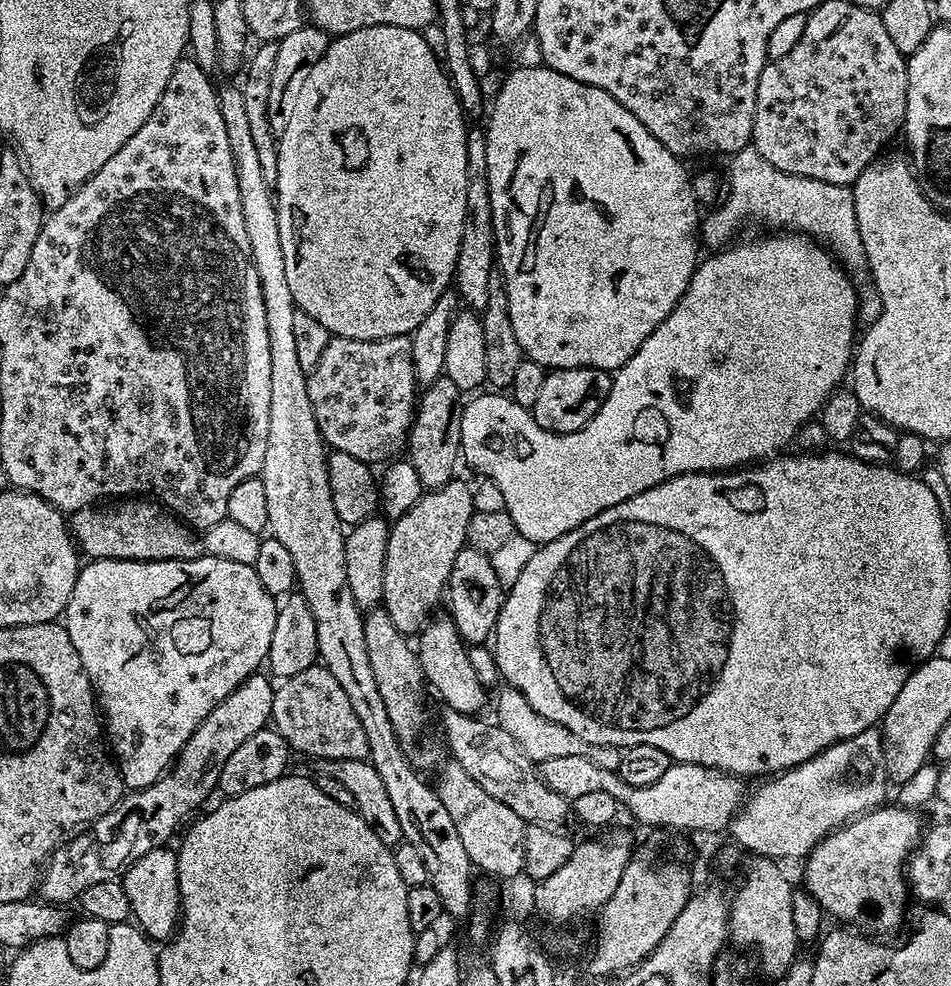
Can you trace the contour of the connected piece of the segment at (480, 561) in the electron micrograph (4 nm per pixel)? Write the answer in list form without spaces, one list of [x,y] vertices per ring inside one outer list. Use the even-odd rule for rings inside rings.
[[[465,546],[454,558],[452,573],[446,589],[447,611],[458,626],[458,634],[465,644],[487,645],[493,639],[500,607],[504,605],[505,587],[500,583],[498,574],[494,574],[491,555]]]

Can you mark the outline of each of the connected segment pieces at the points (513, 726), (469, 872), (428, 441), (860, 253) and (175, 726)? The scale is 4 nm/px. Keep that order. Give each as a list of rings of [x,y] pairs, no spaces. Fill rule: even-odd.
[[[504,686],[501,690],[500,697],[496,700],[494,720],[502,730],[506,730],[506,734],[510,734],[510,738],[514,738],[514,742],[518,742],[518,746],[522,746],[529,758],[537,762],[576,754],[590,758],[598,766],[602,766],[602,770],[615,772],[619,769],[621,749],[599,748],[596,744],[582,742],[582,738],[578,738],[578,734],[570,734],[566,726],[558,726],[558,722],[550,722],[550,718],[542,718],[542,714],[538,714],[538,710],[534,710],[530,702],[526,702],[526,698],[517,688]]]
[[[221,83],[218,91],[218,110],[222,110],[226,138],[234,154],[238,199],[242,202],[242,219],[246,222],[252,265],[258,270],[258,282],[262,286],[266,334],[270,334],[270,434],[266,438],[266,458],[258,477],[262,486],[266,486],[268,526],[271,535],[276,536],[278,542],[286,546],[290,558],[294,558],[299,595],[306,598],[314,614],[319,663],[328,668],[338,686],[346,690],[346,698],[350,698],[350,706],[354,706],[354,714],[358,714],[358,722],[362,722],[362,734],[366,734],[368,743],[368,759],[386,785],[404,840],[415,846],[425,859],[428,883],[438,890],[445,913],[449,917],[467,917],[474,907],[474,869],[470,854],[466,854],[462,838],[458,835],[458,826],[454,826],[454,818],[450,818],[446,806],[442,806],[442,798],[438,798],[435,787],[429,781],[427,784],[424,781],[427,779],[416,771],[406,754],[402,754],[394,726],[390,726],[390,714],[386,714],[386,702],[382,702],[382,694],[378,694],[374,670],[370,670],[362,610],[354,602],[354,594],[350,594],[350,586],[346,582],[346,532],[330,498],[326,445],[314,418],[314,406],[310,406],[308,372],[302,362],[298,362],[298,350],[294,343],[294,314],[298,309],[286,279],[286,258],[282,254],[282,234],[278,234],[274,188],[262,175],[262,166],[254,151],[240,84]]]
[[[445,375],[427,385],[425,392],[428,393],[419,397],[414,409],[412,429],[408,432],[406,458],[414,466],[414,470],[418,470],[418,478],[425,489],[439,490],[453,483],[457,475],[456,463],[459,465],[462,460],[460,443],[464,404],[460,388],[454,386],[454,382],[450,382],[450,378]]]
[[[751,146],[735,152],[727,164],[726,191],[719,203],[709,211],[713,212],[705,215],[698,225],[698,236],[703,247],[705,244],[708,250],[721,250],[733,243],[741,235],[740,228],[748,223],[765,224],[768,230],[787,230],[815,240],[827,248],[849,273],[863,273],[867,269],[868,259],[858,234],[854,194],[849,185],[783,173]]]
[[[207,554],[193,560],[163,560],[162,562],[146,562],[145,560],[93,560],[89,559],[81,567],[78,578],[74,582],[74,590],[70,594],[70,602],[64,608],[62,623],[70,634],[70,642],[74,642],[74,650],[78,650],[78,658],[82,658],[82,666],[90,678],[96,693],[99,711],[102,713],[102,724],[106,729],[106,740],[114,753],[114,759],[124,780],[125,789],[145,788],[164,775],[172,767],[172,761],[186,746],[190,734],[198,730],[198,726],[248,676],[257,671],[256,668],[265,663],[270,650],[270,638],[274,638],[274,622],[278,607],[277,597],[271,596],[258,582],[258,574],[251,564],[242,562],[226,562],[226,558],[214,558]]]

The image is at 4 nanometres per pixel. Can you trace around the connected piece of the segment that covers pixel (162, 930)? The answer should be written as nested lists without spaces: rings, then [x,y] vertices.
[[[171,847],[155,848],[150,854],[133,860],[122,877],[126,898],[130,898],[131,919],[141,932],[153,942],[167,942],[172,939],[180,923],[180,887],[178,886],[178,862]]]

